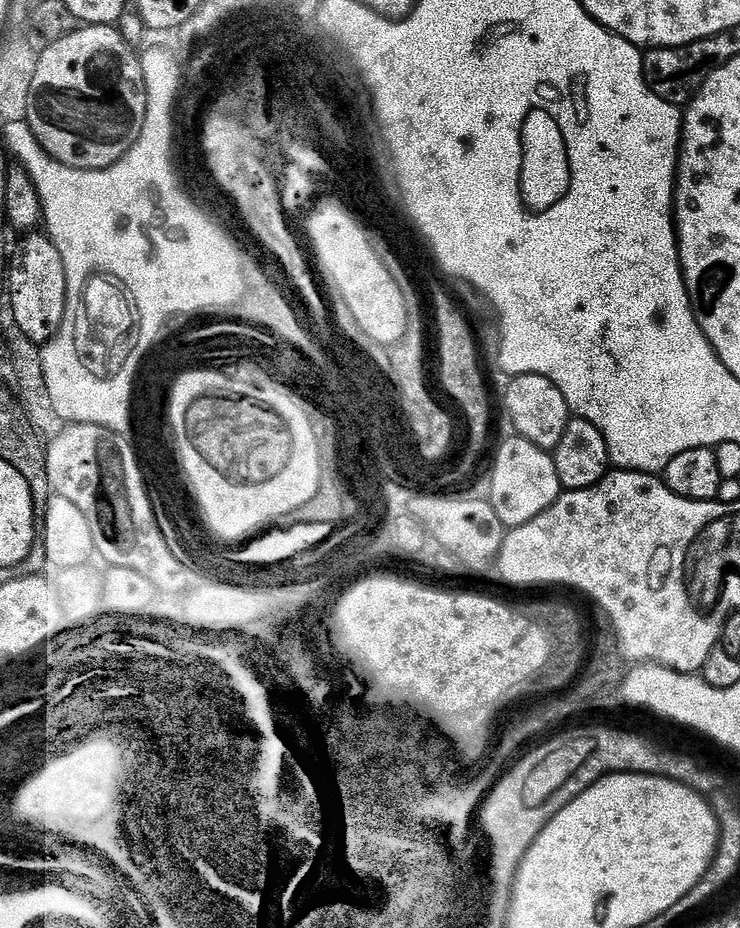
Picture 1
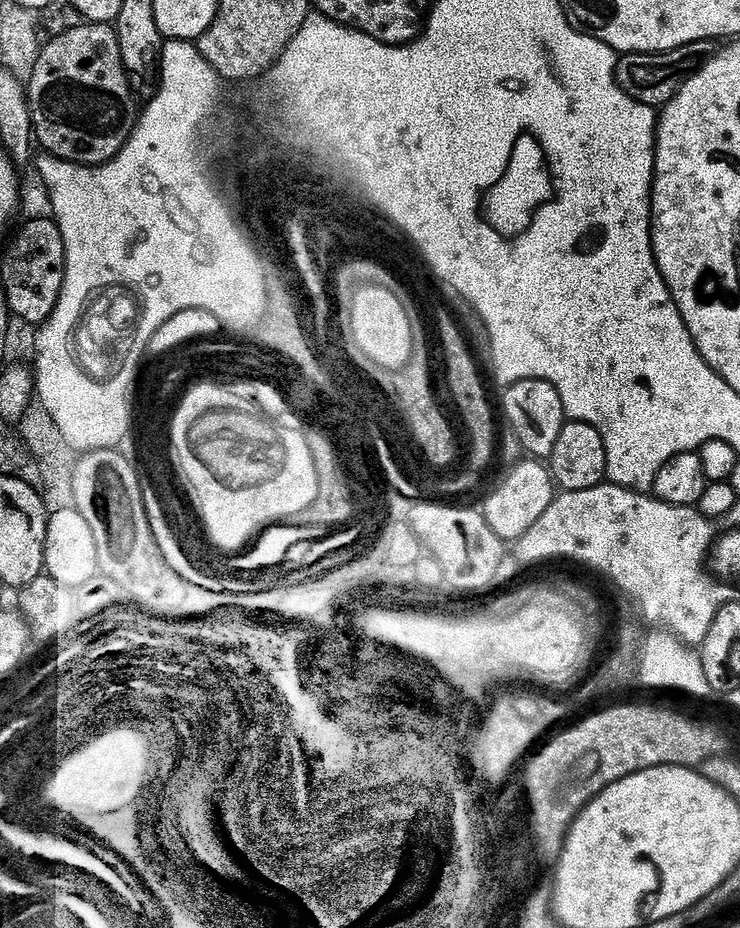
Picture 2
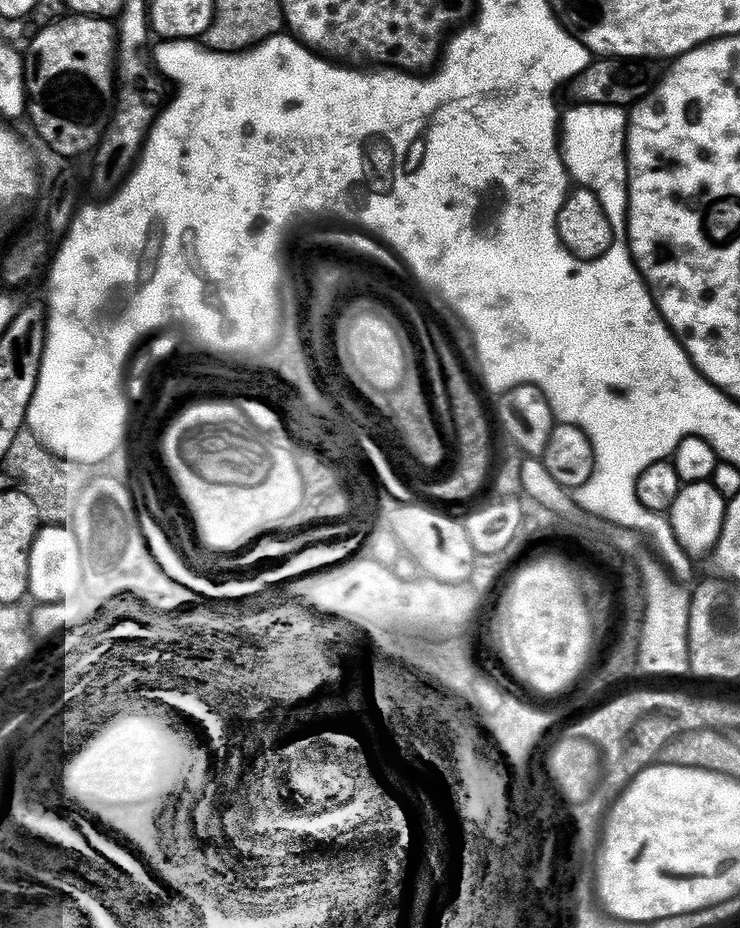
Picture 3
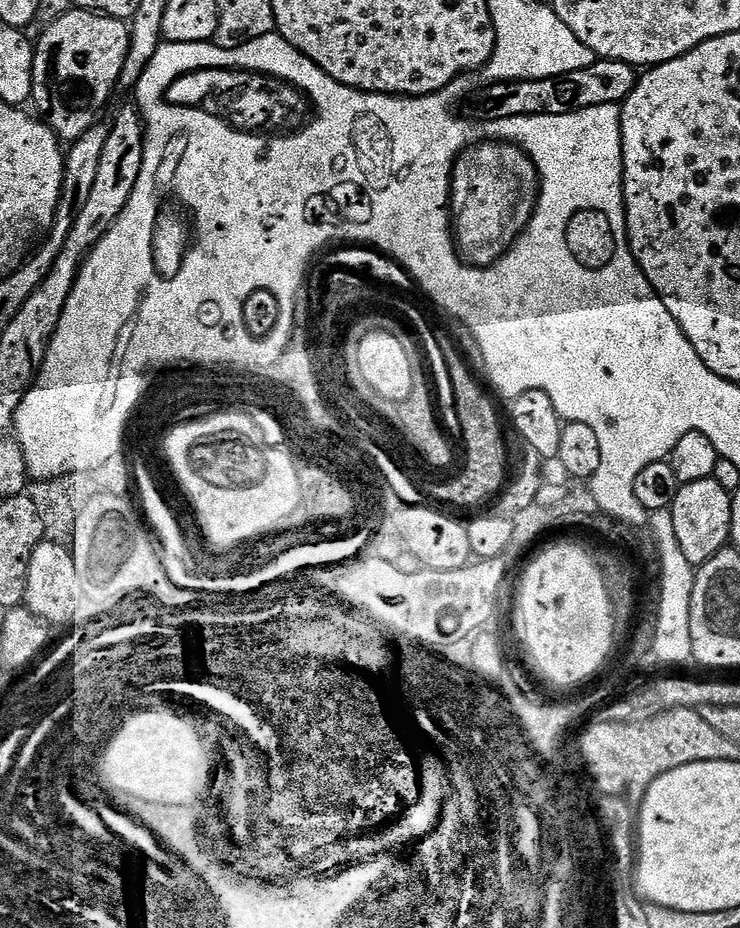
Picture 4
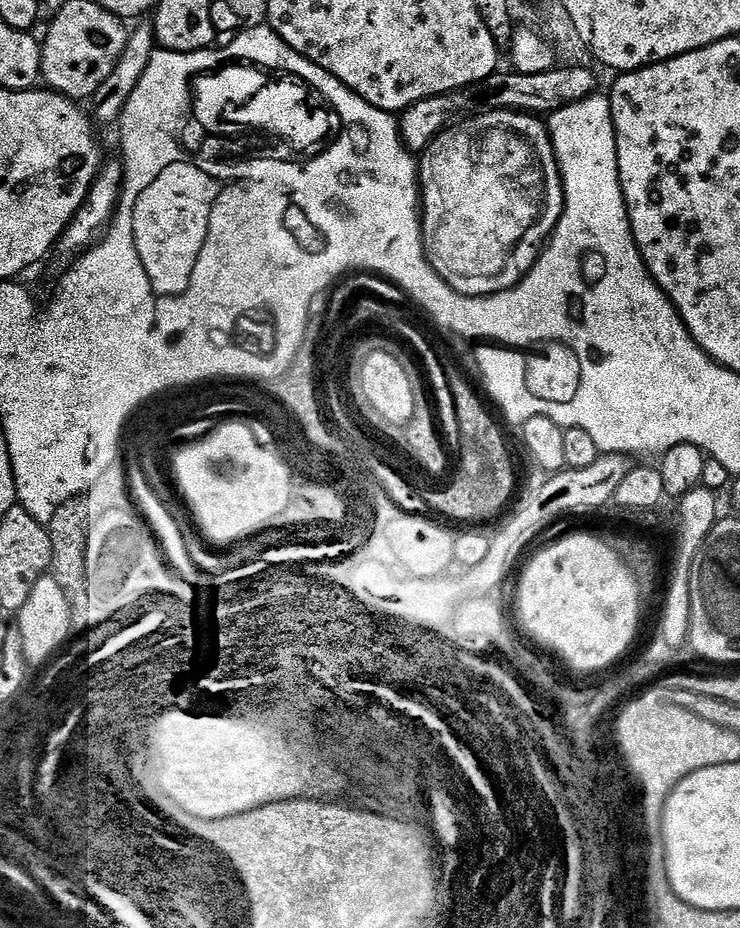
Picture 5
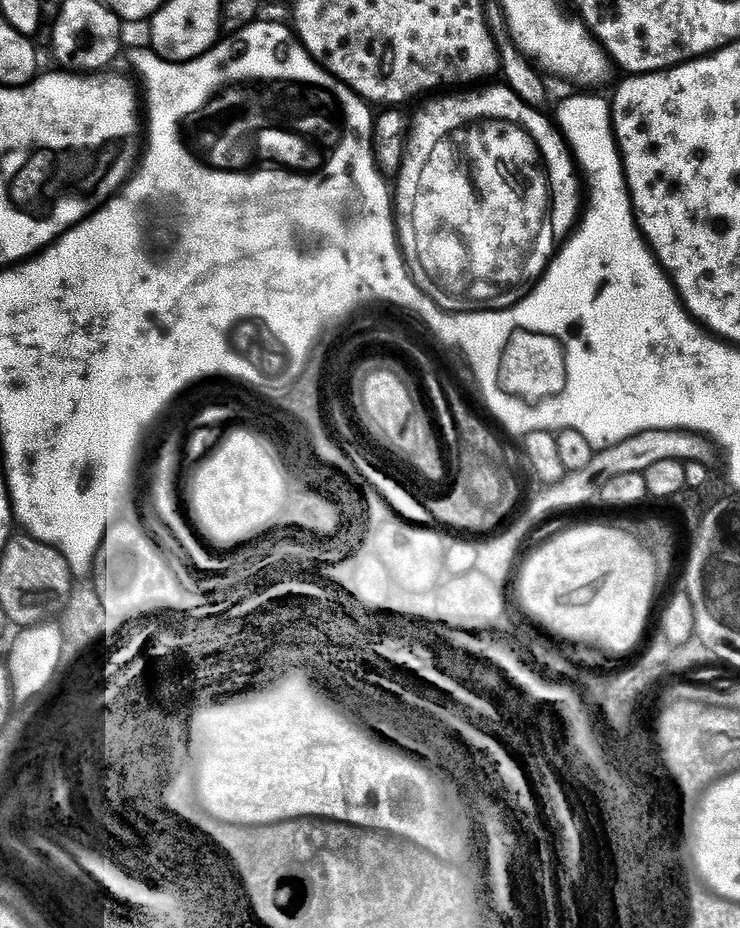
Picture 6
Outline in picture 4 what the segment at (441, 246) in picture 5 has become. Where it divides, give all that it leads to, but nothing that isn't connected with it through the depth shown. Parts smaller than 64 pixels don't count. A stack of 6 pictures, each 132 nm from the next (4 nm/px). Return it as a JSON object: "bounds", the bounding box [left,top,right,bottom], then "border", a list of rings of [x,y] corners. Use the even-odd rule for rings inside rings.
{"bounds":[452,138,540,266],"border":[[[495,138],[485,141],[460,155],[452,178],[454,236],[463,259],[473,266],[494,264],[507,254],[526,230],[540,196],[540,173],[532,157],[518,144]]]}

